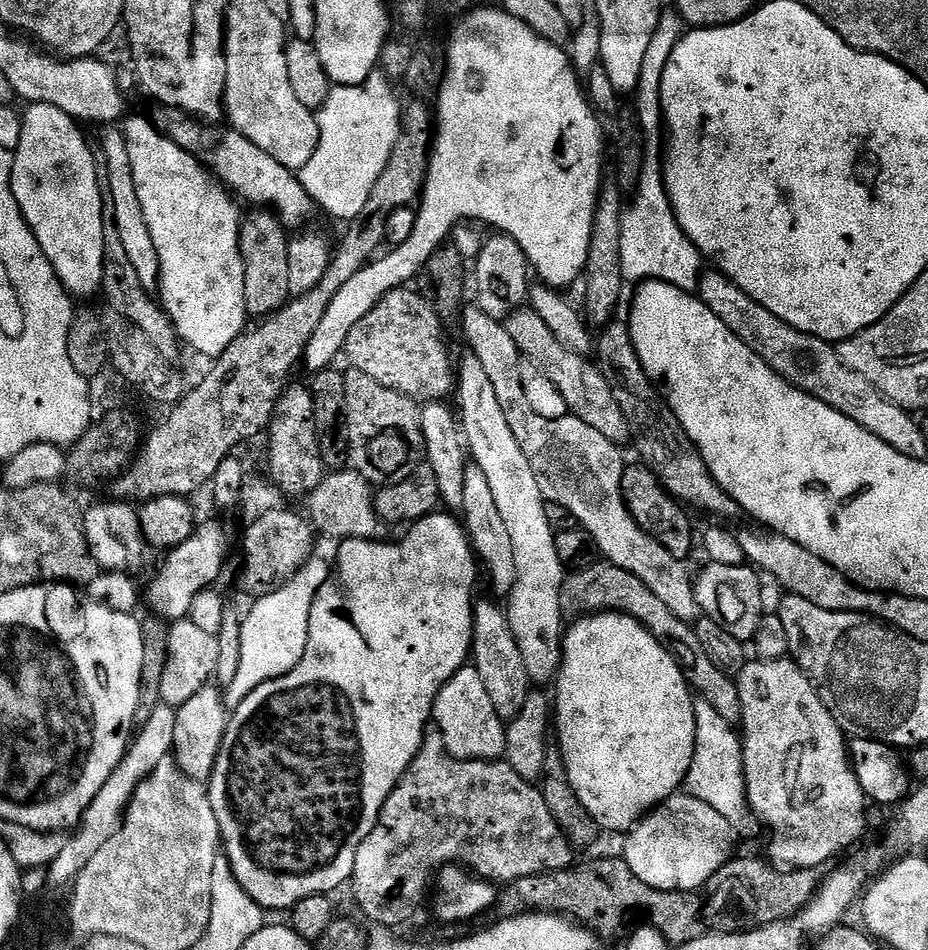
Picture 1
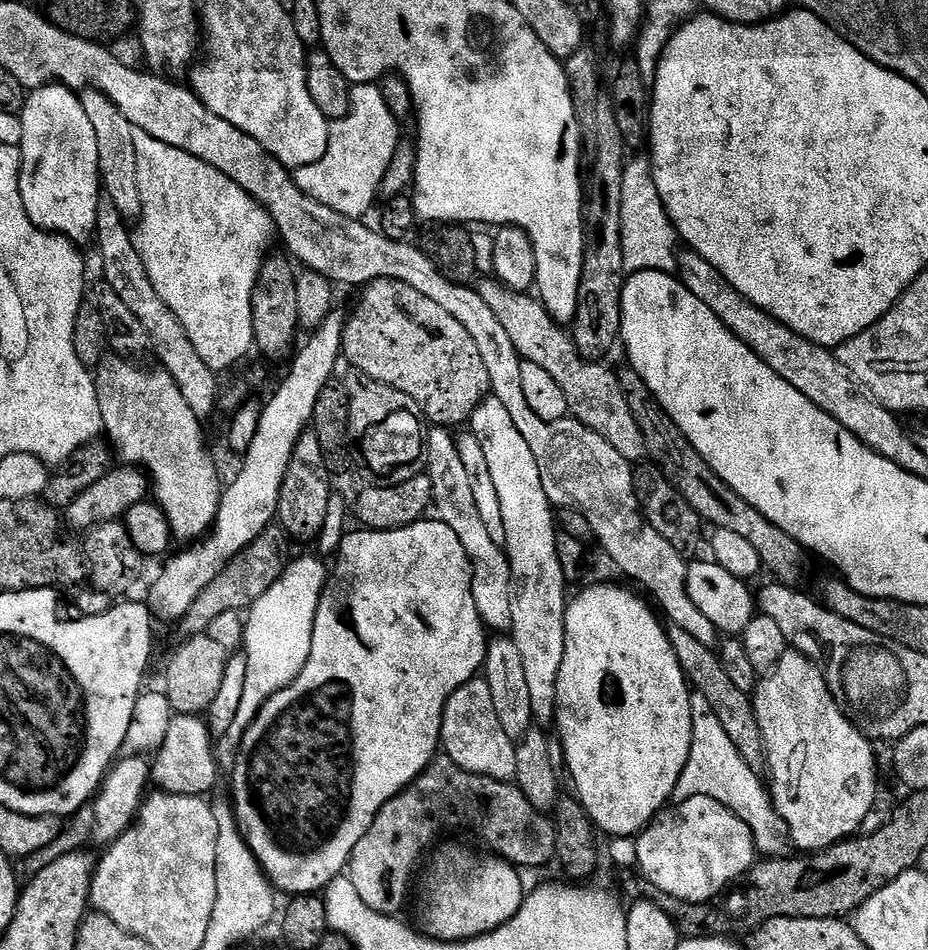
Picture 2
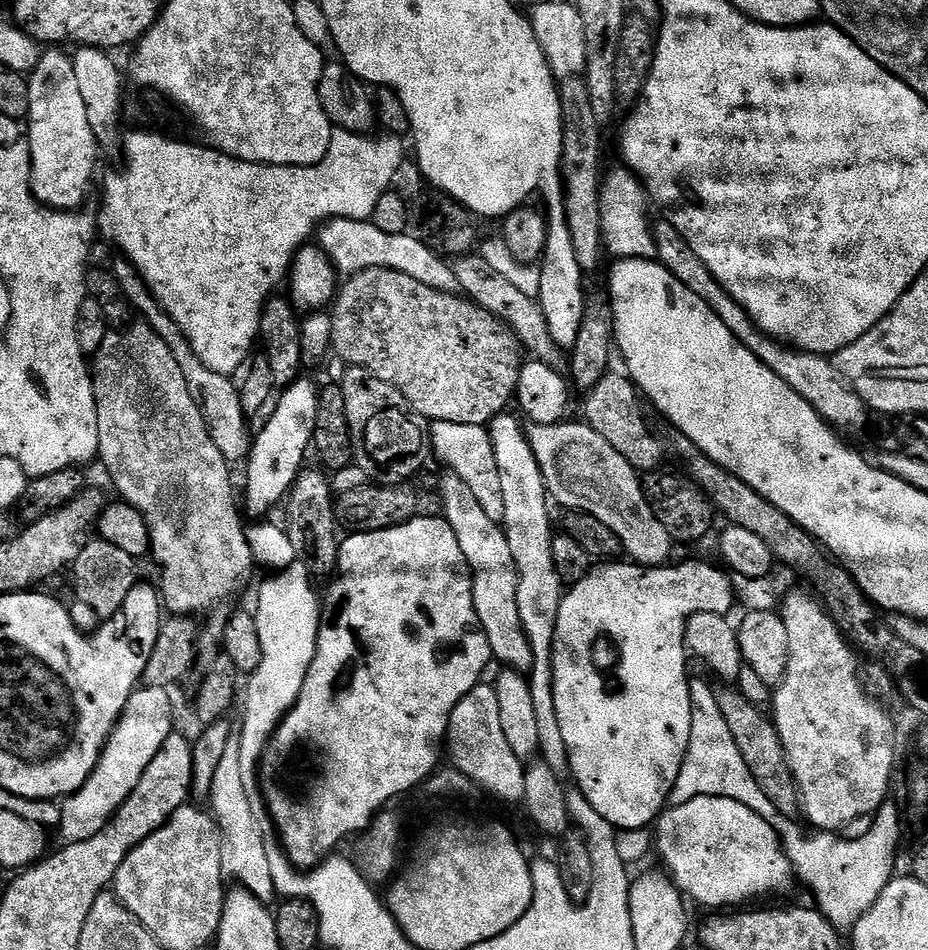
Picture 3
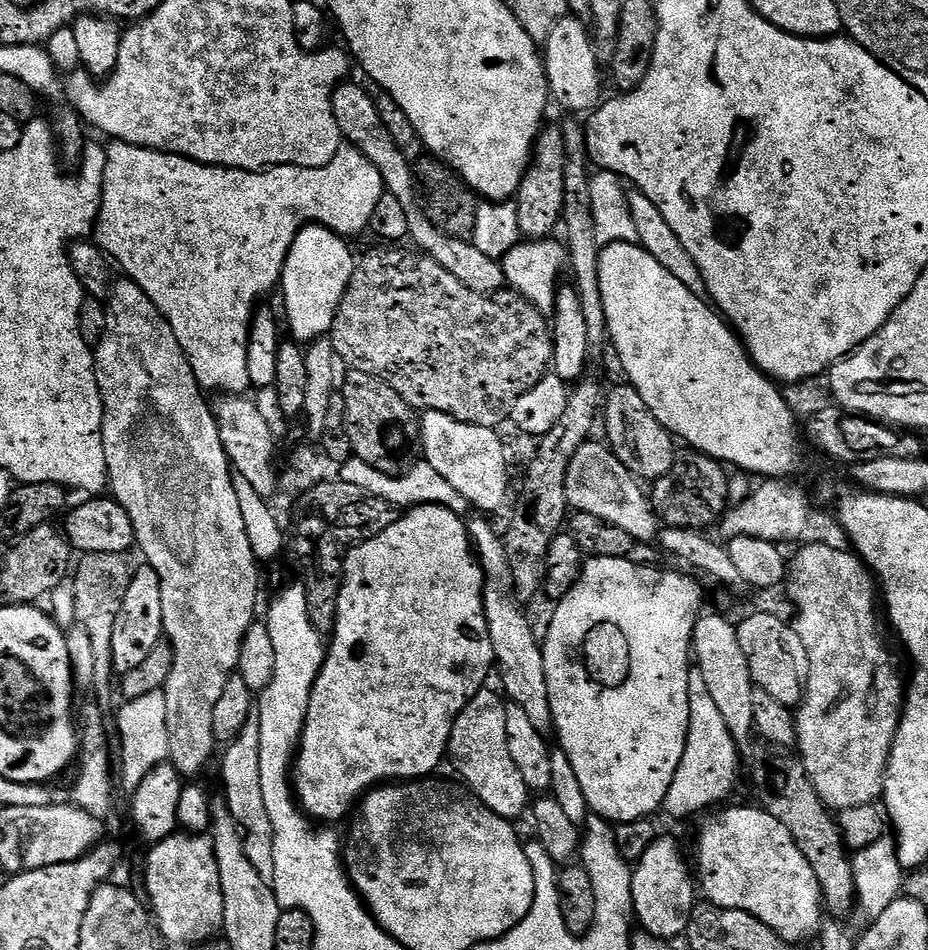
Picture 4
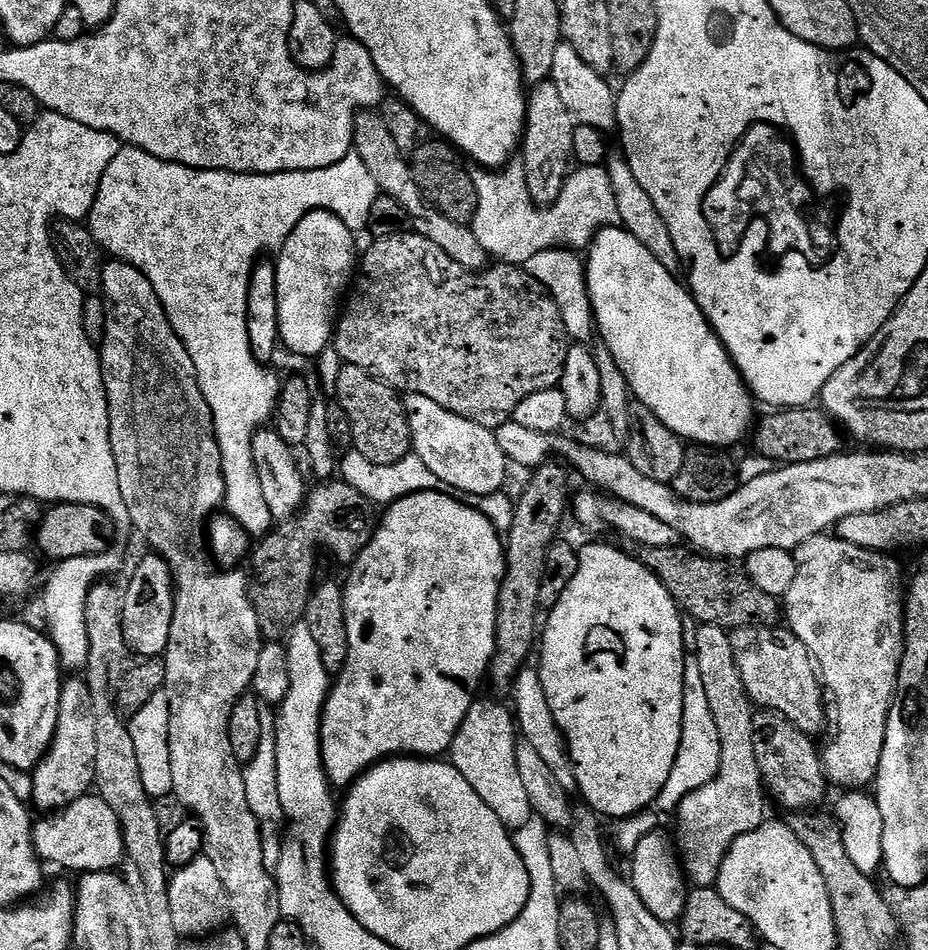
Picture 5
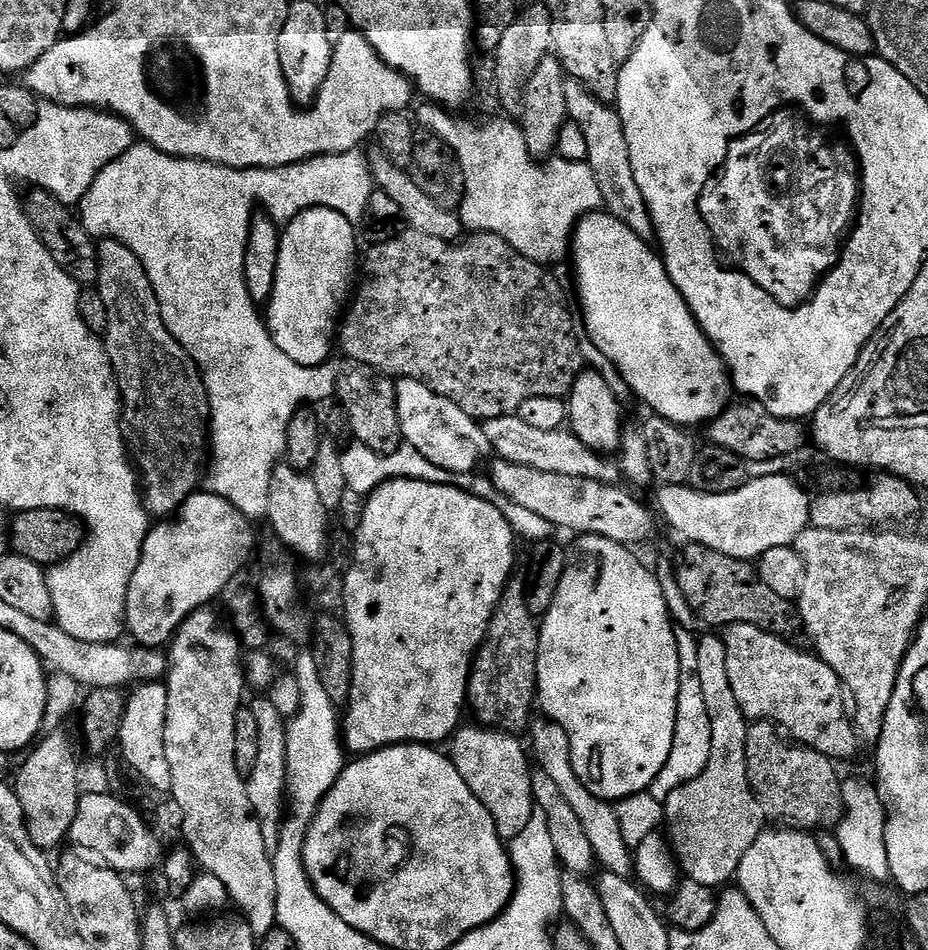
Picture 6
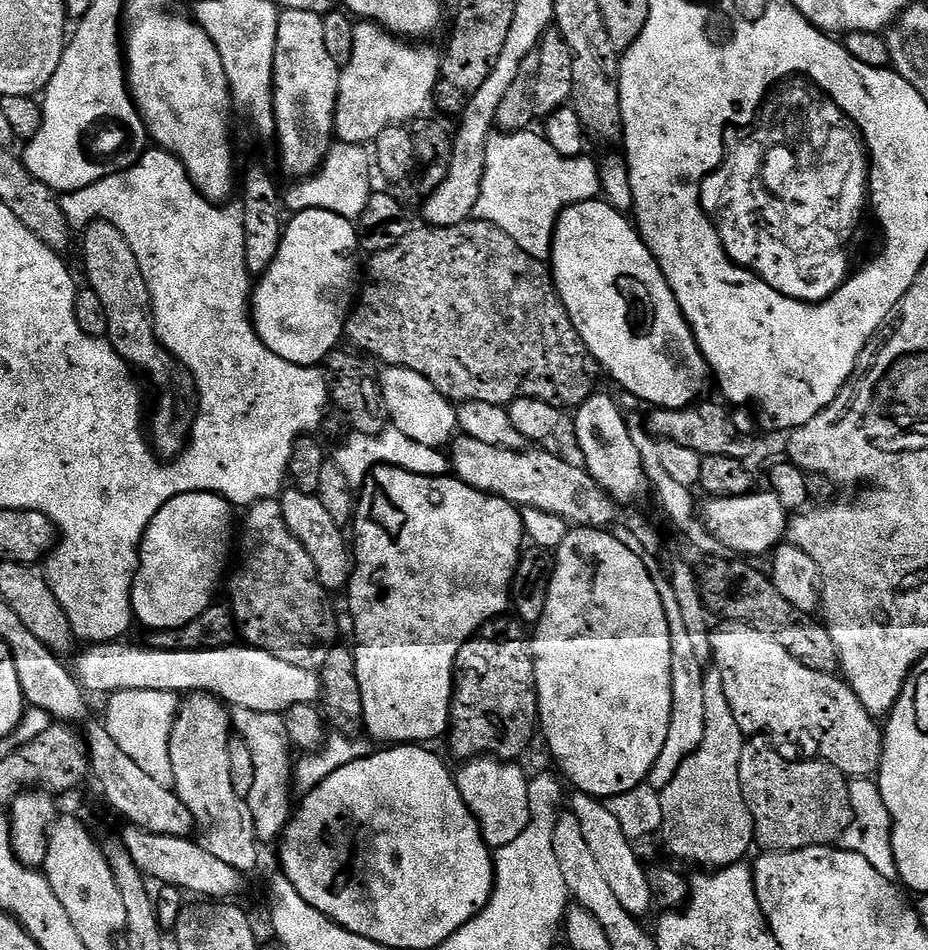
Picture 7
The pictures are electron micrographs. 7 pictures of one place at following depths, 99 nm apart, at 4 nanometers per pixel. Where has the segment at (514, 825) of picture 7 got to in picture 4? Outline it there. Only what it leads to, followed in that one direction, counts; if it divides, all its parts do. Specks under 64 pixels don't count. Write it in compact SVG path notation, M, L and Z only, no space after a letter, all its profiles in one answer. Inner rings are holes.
M482 690L466 702L462 714L454 722L454 730L450 734L447 755L450 757L450 764L456 767L456 772L465 780L467 791L481 800L494 814L498 814L503 820L519 821L520 815L527 813L530 808L530 793L526 786L526 781L522 779L522 774L518 770L518 765L514 762L514 757L510 755L510 749L506 747L506 710L508 704L505 697L499 691L488 692Z

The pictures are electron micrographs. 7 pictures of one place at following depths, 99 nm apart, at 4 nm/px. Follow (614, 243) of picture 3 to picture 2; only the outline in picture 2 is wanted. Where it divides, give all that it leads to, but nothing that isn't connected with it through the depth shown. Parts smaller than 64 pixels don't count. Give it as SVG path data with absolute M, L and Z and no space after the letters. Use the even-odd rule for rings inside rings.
M636 154L625 163L622 178L622 258L624 271L676 272L678 237L672 220L662 206L662 194L654 182L652 162L647 155Z

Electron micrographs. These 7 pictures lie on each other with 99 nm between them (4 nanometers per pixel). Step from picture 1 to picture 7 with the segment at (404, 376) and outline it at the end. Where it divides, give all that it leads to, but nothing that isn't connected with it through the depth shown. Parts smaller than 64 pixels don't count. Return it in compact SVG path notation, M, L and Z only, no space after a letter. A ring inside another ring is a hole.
M469 218L461 222L461 224L455 224L449 228L433 228L431 226L419 226L420 228L413 227L406 234L406 238L402 238L402 242L398 242L398 246L390 246L390 250L385 252L377 252L371 257L372 260L368 264L368 281L363 281L362 287L358 292L358 299L355 301L354 307L351 312L348 313L348 322L344 325L344 335L347 343L352 343L351 347L355 349L357 353L365 354L369 352L376 360L381 360L379 363L384 366L391 366L393 368L409 368L414 370L418 374L422 374L426 377L436 389L439 390L444 396L448 397L453 402L463 402L466 400L477 400L478 402L490 402L491 404L498 404L501 406L507 406L514 403L515 400L530 399L541 400L547 404L552 404L554 407L561 410L575 409L584 400L589 400L592 395L597 391L596 388L596 375L601 375L602 369L599 364L596 363L595 358L590 354L590 350L582 342L582 338L578 334L578 330L574 326L574 322L570 318L570 314L566 310L566 306L562 302L560 292L556 289L556 281L552 278L552 269L547 263L538 258L534 258L530 254L526 254L526 250L522 250L522 246L518 246L518 242L514 242L514 238L510 238L510 234L506 234L498 226L494 226L490 222L485 220L477 220L475 218Z

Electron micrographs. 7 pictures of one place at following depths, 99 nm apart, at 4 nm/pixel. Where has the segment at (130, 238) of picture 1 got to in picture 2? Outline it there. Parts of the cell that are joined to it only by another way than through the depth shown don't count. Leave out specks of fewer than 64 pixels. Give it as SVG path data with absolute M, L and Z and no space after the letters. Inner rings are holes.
M89 88L80 96L82 106L86 106L86 115L94 125L94 134L98 141L98 170L103 195L112 199L114 206L118 206L118 214L125 221L136 222L143 214L142 195L138 190L137 157L134 150L133 133L131 122L102 94L97 88Z

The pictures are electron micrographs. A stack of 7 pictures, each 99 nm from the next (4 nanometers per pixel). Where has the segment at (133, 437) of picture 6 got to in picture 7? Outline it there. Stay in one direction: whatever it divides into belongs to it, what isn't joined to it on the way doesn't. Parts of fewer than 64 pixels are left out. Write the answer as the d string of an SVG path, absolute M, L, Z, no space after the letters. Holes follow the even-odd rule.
M95 220L83 230L82 237L84 237L84 272L88 275L86 284L94 290L94 294L98 294L102 307L106 310L108 323L106 339L112 345L112 351L117 352L137 373L145 372L152 379L153 386L160 391L156 396L156 409L152 412L150 443L161 457L175 458L184 451L192 435L192 424L198 415L197 381L193 373L189 372L171 352L167 352L156 337L156 328L152 325L152 299L148 293L146 278L142 278L138 258L126 242L126 238L122 236L122 231L108 221Z

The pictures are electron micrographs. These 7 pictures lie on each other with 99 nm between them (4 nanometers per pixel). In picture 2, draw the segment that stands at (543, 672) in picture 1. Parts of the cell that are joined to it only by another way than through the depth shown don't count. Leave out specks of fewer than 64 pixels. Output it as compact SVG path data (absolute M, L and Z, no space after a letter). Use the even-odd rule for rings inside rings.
M487 395L472 412L470 432L478 438L482 451L486 454L486 466L490 466L490 478L494 481L494 490L498 490L498 503L502 505L502 522L506 522L506 542L503 547L508 553L510 570L512 571L512 626L510 635L522 653L522 667L526 673L526 682L530 693L530 710L532 719L537 725L548 726L556 719L556 703L558 702L558 670L562 670L562 654L566 654L566 622L564 615L570 603L564 597L566 581L562 574L562 566L558 562L558 546L556 534L558 520L554 515L554 505L548 500L546 490L542 486L542 474L538 470L538 462L534 462L534 453L526 446L526 438L522 438L518 426L514 426L514 418L510 418L510 410L494 395Z

